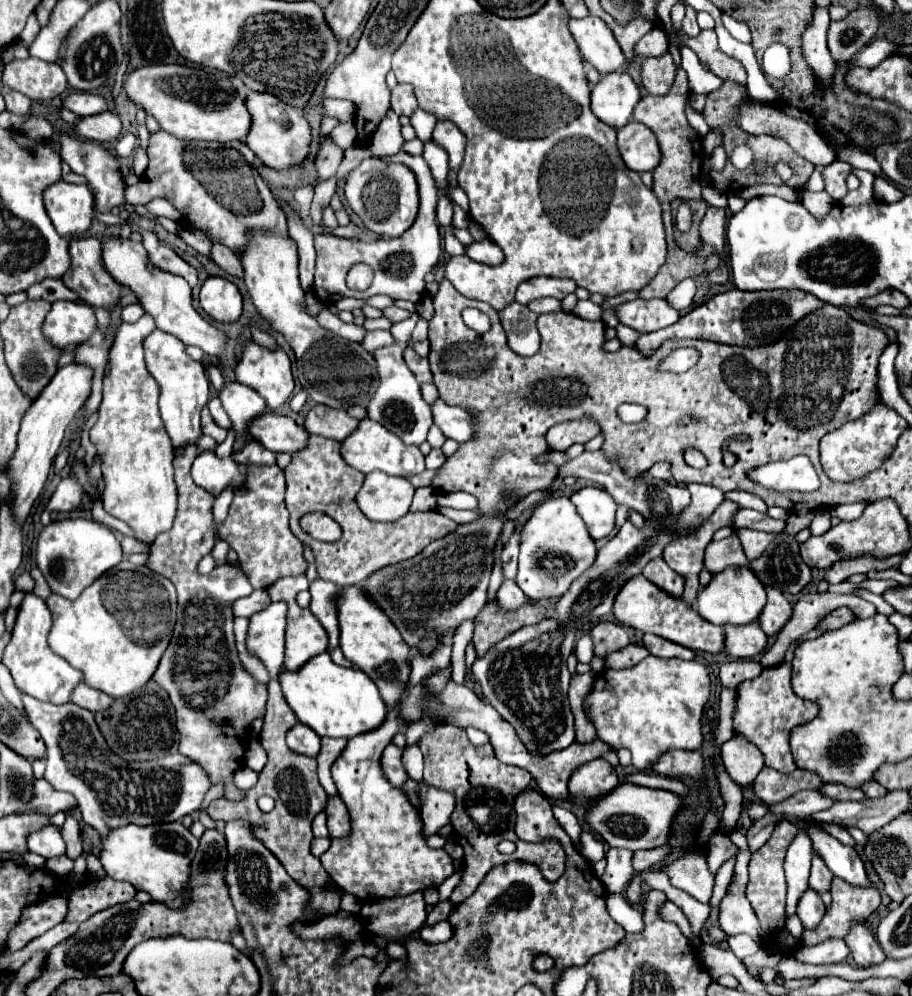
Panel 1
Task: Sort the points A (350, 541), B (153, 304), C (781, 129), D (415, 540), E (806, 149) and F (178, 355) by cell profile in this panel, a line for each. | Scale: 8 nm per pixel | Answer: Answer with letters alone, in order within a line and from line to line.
A D
B
C E
F

